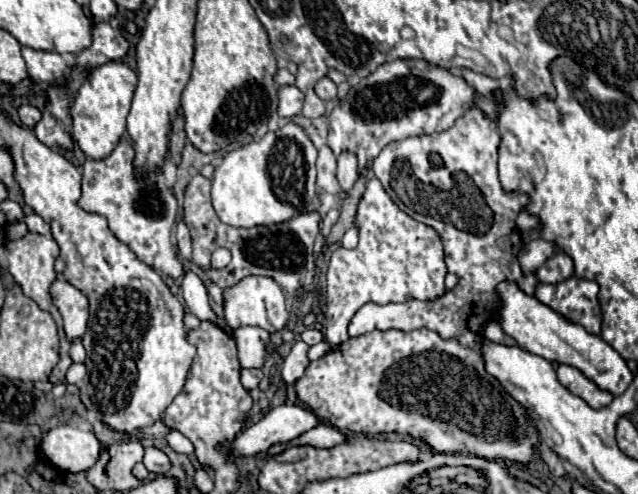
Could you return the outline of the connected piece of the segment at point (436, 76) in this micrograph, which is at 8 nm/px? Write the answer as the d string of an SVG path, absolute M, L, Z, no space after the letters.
M397 59L391 63L383 63L373 71L369 77L361 79L357 85L349 89L345 99L333 109L333 119L329 117L329 137L327 145L339 157L343 151L351 151L359 159L359 173L367 171L375 157L381 153L383 147L395 141L403 141L407 137L431 135L447 131L455 125L459 117L463 117L471 107L475 107L475 89L457 73L447 69L435 67L423 59Z

